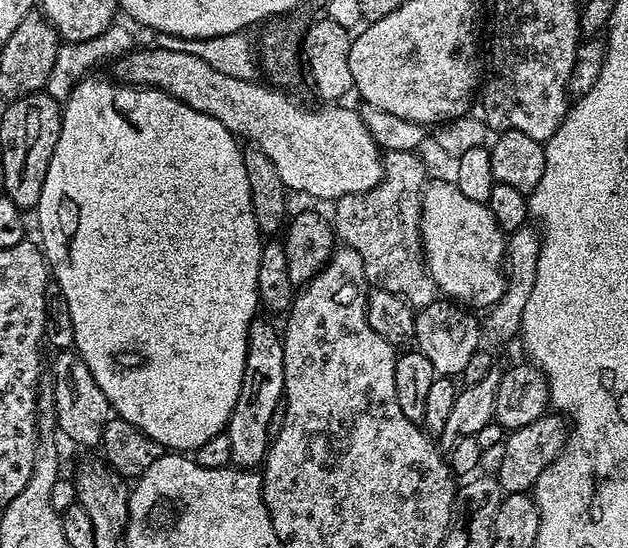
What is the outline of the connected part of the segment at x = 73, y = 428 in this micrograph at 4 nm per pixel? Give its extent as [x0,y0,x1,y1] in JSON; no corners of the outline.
[51,351,111,446]

